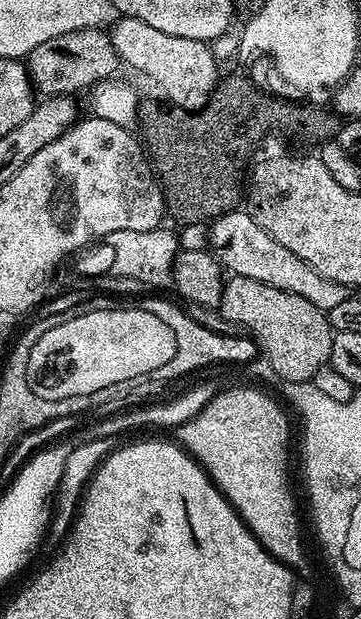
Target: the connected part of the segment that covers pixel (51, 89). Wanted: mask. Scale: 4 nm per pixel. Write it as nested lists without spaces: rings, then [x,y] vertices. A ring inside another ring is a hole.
[[[105,28],[68,31],[68,35],[56,35],[48,43],[40,43],[25,58],[26,68],[30,71],[30,84],[39,94],[46,97],[76,95],[80,89],[89,90],[99,81],[108,81],[120,69],[118,52],[112,47],[109,32]]]

